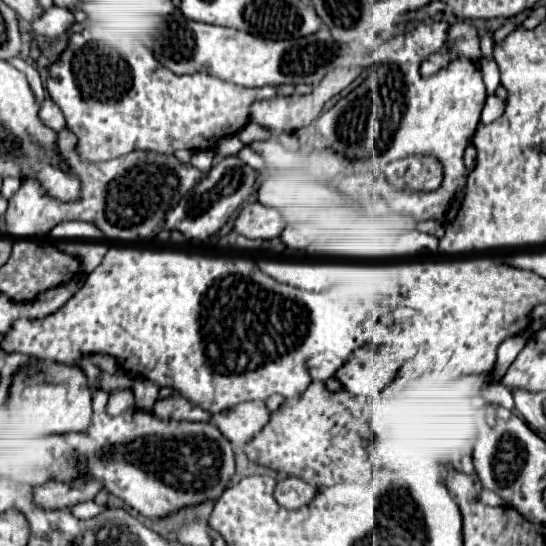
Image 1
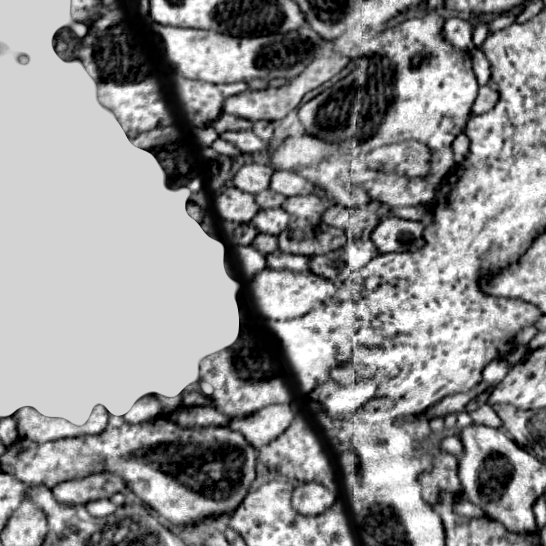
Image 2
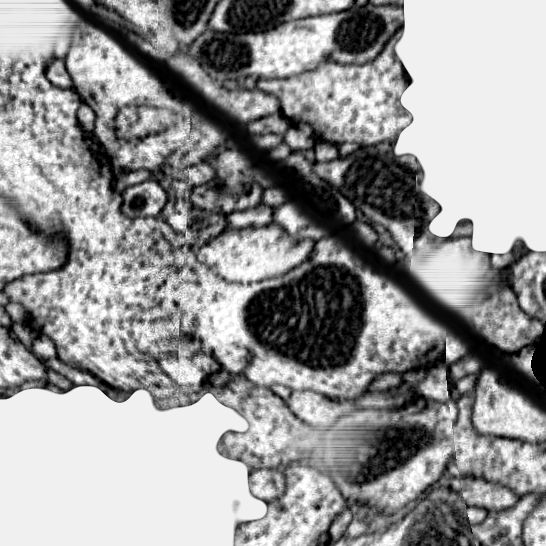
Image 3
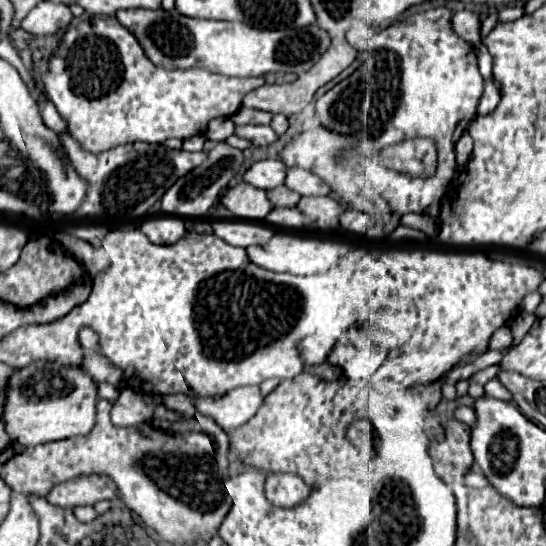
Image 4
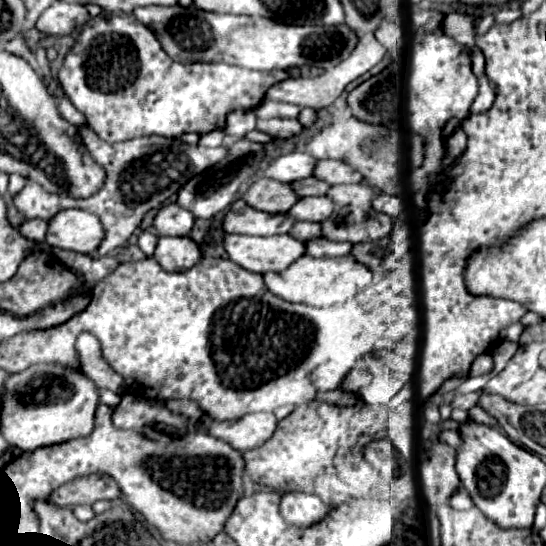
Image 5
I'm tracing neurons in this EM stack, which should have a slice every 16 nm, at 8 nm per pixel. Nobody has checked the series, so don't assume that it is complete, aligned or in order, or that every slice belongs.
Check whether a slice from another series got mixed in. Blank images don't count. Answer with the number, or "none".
none

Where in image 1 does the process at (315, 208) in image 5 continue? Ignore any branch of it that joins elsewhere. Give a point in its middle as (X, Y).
(296, 236)

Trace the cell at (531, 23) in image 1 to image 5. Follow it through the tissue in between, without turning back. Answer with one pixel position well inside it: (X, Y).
(534, 3)

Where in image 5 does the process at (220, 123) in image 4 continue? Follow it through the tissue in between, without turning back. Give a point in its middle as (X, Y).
(241, 122)

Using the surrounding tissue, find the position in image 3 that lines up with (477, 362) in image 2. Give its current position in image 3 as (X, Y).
(60, 339)

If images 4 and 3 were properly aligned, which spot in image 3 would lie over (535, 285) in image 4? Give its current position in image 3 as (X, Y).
(13, 295)

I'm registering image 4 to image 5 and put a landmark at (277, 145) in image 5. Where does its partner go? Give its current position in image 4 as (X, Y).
(252, 150)

